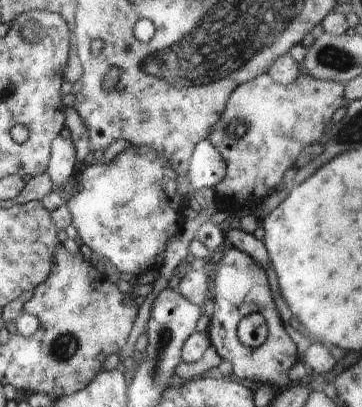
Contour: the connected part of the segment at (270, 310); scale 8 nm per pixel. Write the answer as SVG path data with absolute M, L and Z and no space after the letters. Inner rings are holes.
M232 248L221 260L210 266L211 293L214 300L214 313L207 332L211 345L218 355L232 363L233 372L241 379L250 379L260 385L269 384L278 391L289 381L288 370L298 362L296 344L286 332L283 321L278 317L276 305L272 301L272 289L268 285L266 273L247 253ZM260 313L268 325L268 337L257 348L242 345L237 336L237 325L243 317Z

